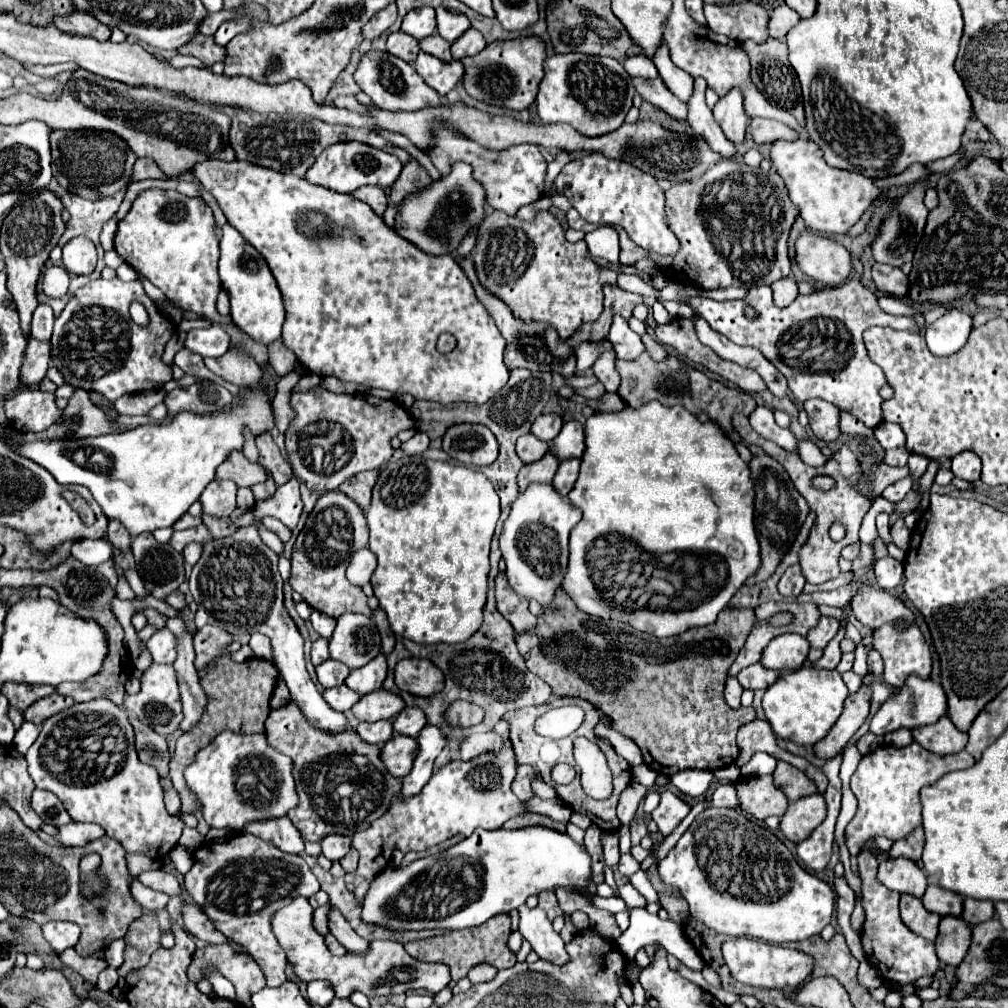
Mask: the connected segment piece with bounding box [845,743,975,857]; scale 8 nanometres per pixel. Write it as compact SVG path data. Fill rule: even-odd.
M919 743L907 747L879 745L861 757L857 771L851 777L851 791L859 801L857 815L845 829L845 845L851 857L857 857L865 841L875 837L887 837L891 841L905 839L911 831L921 825L921 803L919 791L927 785L937 783L945 773L957 769L969 769L975 759L967 751L955 755L937 755L923 749Z

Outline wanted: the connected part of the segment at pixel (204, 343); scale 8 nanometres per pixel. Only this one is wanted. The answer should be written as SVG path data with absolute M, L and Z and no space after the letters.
M211 325L209 329L193 329L187 333L185 347L201 357L219 357L229 349L229 335L221 325Z

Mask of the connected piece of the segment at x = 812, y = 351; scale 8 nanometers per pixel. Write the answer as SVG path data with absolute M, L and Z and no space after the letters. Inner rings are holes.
M849 279L841 287L825 287L813 295L799 295L789 307L779 309L773 303L769 285L749 287L749 295L741 301L713 301L709 297L685 297L685 303L701 317L713 323L713 329L727 335L737 345L759 349L785 377L793 396L803 404L812 398L824 398L841 411L849 411L865 425L877 427L883 421L883 397L879 389L887 383L885 373L877 367L863 345L863 331L873 325L887 325L899 331L917 333L919 325L913 317L897 317L879 309L877 297L861 285L859 279ZM745 305L753 305L757 319L749 321L743 315Z

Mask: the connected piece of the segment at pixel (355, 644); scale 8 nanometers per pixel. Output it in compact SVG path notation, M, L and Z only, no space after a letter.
M347 613L337 619L335 633L329 641L331 659L345 663L349 669L357 669L377 657L379 647L381 637L369 617Z

